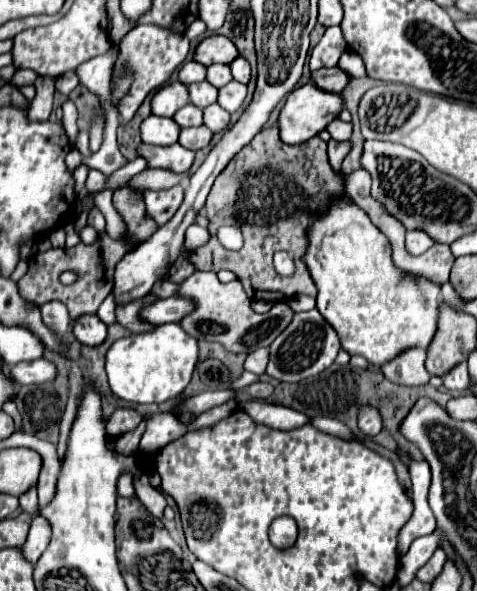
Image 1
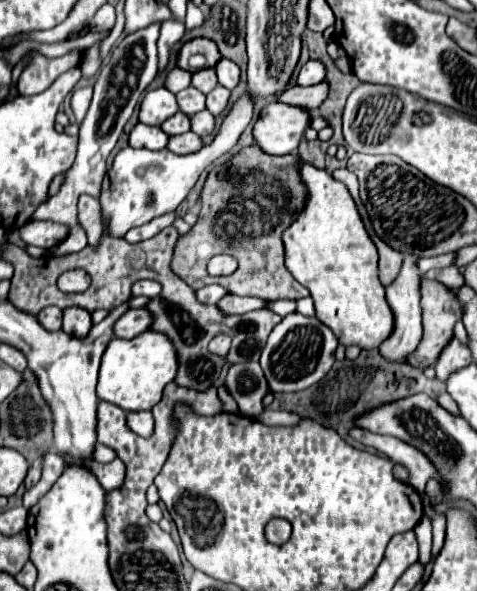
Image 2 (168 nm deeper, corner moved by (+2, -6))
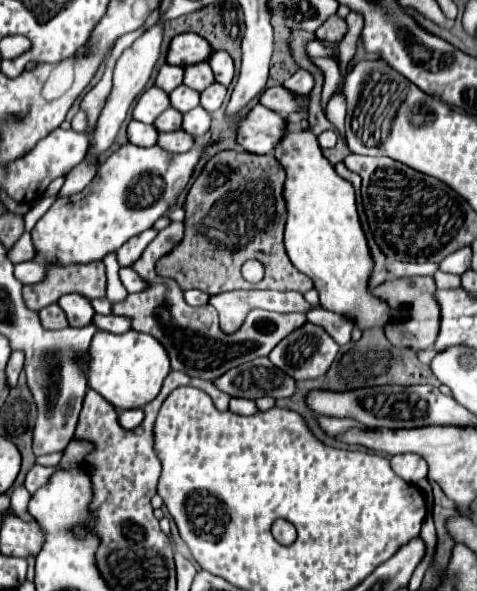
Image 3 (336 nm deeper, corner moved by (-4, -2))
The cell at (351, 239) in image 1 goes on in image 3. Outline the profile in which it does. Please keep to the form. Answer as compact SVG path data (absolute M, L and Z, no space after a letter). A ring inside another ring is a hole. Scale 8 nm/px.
M288 130L280 146L274 150L274 156L286 170L284 198L288 204L288 222L284 244L292 264L312 278L324 310L352 318L356 322L354 328L360 330L386 326L390 322L390 308L384 300L372 296L368 286L372 256L356 212L354 186L336 174L334 166L322 156L318 140L310 130Z

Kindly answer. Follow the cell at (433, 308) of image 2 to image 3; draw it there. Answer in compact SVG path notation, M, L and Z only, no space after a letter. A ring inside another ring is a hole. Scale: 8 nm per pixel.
M412 276L412 278L388 278L384 284L376 286L372 290L374 296L382 298L388 302L390 310L398 310L398 308L408 308L410 318L406 324L402 326L386 326L386 336L394 346L400 348L412 348L414 352L432 348L432 344L438 338L440 332L440 308L436 302L436 284L432 276Z

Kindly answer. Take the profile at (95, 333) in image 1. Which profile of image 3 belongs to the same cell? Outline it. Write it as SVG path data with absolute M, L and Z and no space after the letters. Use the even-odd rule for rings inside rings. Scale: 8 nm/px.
M66 294L66 296L62 296L58 300L58 304L66 312L70 326L84 328L84 326L92 324L92 318L94 318L96 312L94 312L90 300L86 300L84 296L80 296L80 294Z

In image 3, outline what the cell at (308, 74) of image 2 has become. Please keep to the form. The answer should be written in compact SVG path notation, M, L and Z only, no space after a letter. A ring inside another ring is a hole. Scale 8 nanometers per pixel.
M298 70L284 82L284 86L290 88L294 94L310 94L310 90L314 88L314 76L308 70Z

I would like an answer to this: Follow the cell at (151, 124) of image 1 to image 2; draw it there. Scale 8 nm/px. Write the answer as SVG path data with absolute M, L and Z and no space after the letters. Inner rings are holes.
M136 124L130 132L128 144L132 148L148 148L148 150L162 150L168 142L168 136L158 128L158 126L146 126L146 124Z

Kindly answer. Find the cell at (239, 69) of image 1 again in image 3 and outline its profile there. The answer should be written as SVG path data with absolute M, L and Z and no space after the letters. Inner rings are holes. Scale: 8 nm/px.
M214 52L208 60L214 76L216 76L216 82L228 86L234 78L234 62L232 62L232 56L230 54L224 54L224 52Z

